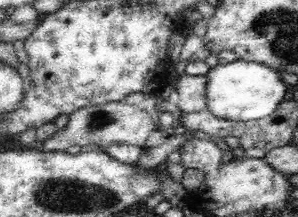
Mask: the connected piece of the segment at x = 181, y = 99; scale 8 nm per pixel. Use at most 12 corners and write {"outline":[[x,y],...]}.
{"outline":[[182,74],[175,102],[184,113],[207,109],[206,76]]}

